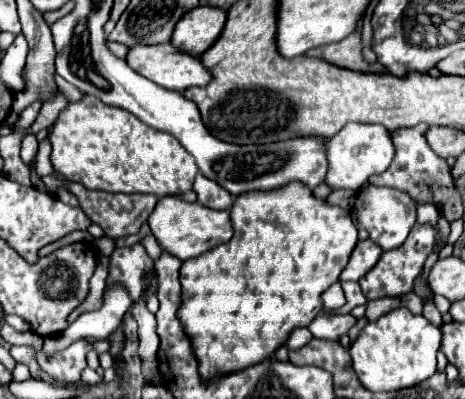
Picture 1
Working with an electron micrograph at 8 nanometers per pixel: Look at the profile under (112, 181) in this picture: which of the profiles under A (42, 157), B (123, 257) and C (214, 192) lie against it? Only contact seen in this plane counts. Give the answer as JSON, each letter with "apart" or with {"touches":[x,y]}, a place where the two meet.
{"A":{"touches":[50,153]},"B":"apart","C":{"touches":[193,180]}}

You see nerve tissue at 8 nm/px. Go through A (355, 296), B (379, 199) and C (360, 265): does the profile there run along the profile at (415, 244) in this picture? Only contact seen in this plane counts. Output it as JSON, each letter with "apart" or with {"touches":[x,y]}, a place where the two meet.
{"A":{"touches":[362,291]},"B":{"touches":[403,241]},"C":{"touches":[373,267]}}

